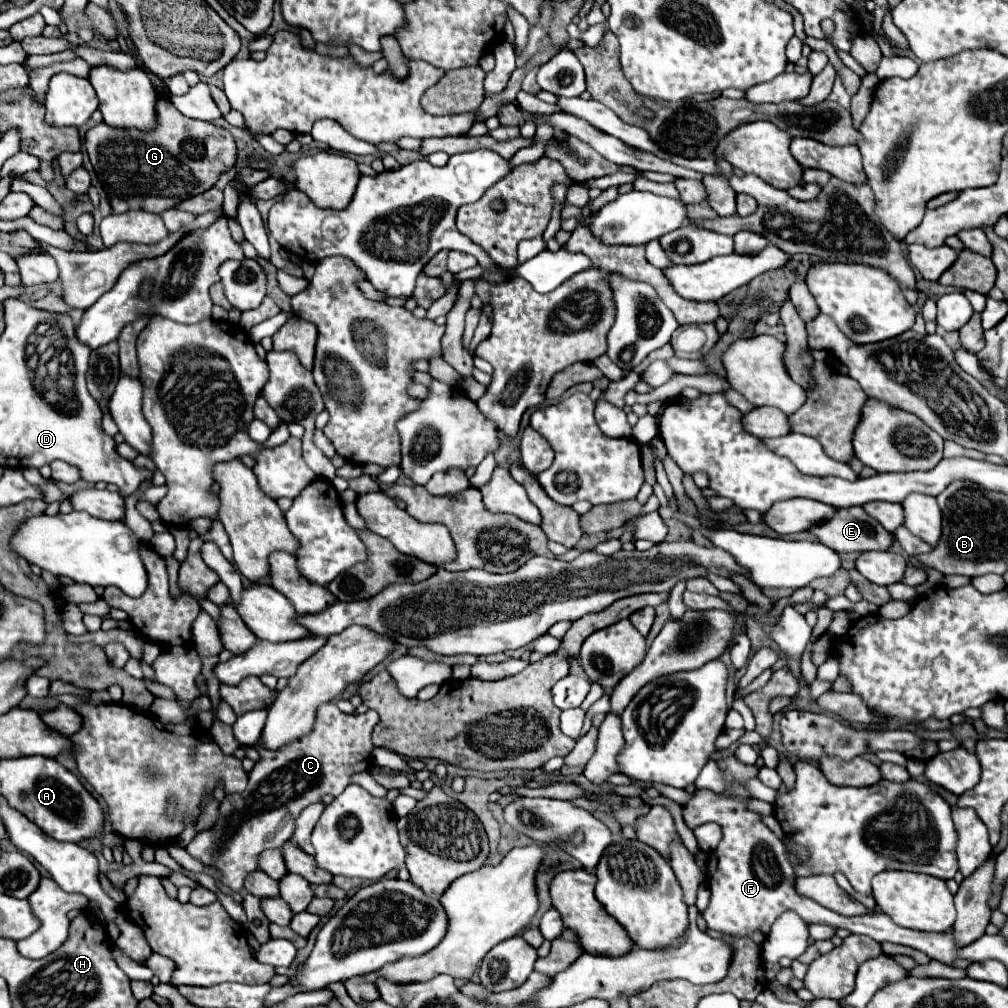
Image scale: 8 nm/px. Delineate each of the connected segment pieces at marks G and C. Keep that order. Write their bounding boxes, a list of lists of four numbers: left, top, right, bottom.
[[85,96,235,214],[187,702,379,892]]

